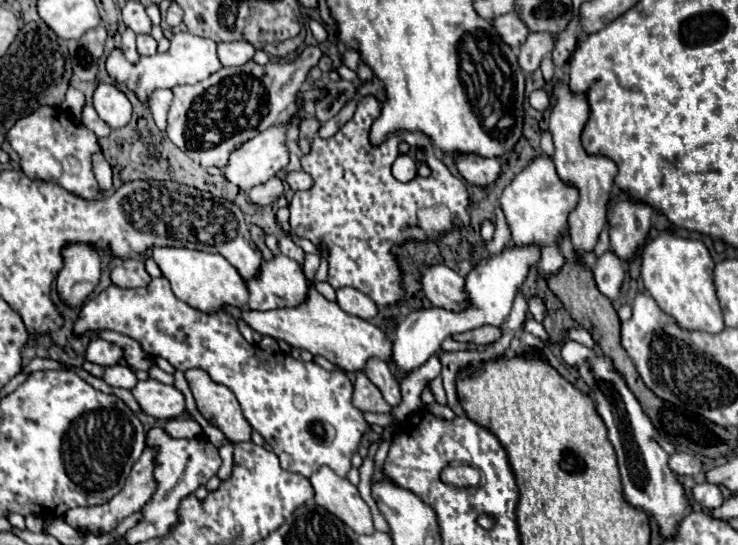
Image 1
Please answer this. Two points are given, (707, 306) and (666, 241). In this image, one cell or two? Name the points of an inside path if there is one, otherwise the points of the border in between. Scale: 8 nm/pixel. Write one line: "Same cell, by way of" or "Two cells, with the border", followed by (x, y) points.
Same cell, by way of (702, 312), (682, 284), (661, 246)

